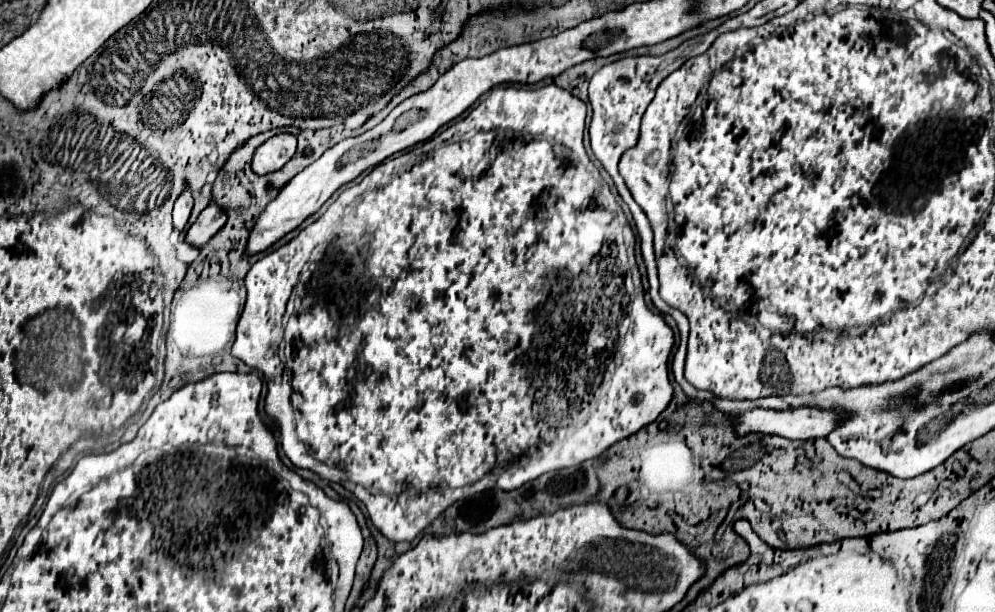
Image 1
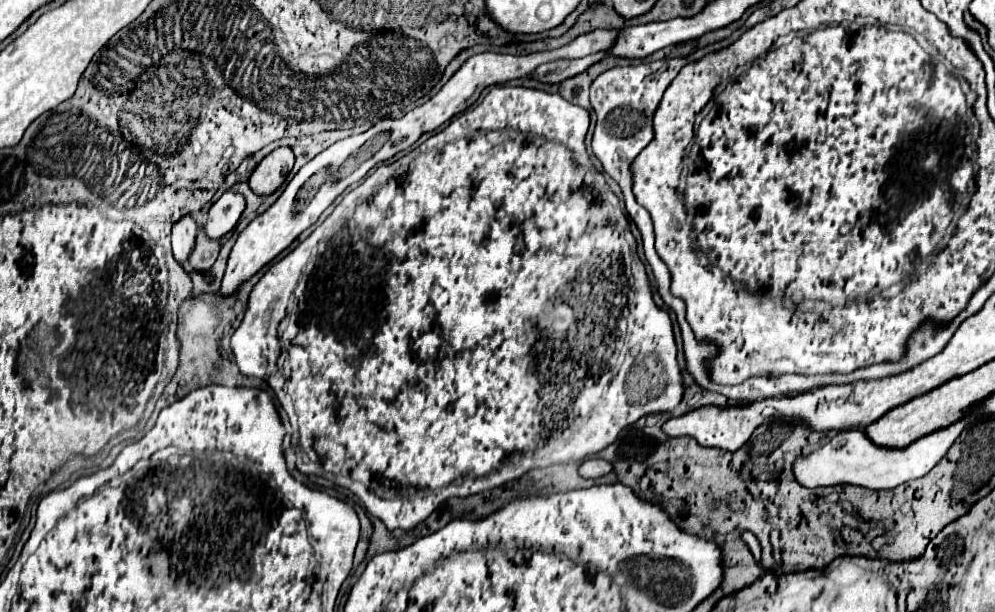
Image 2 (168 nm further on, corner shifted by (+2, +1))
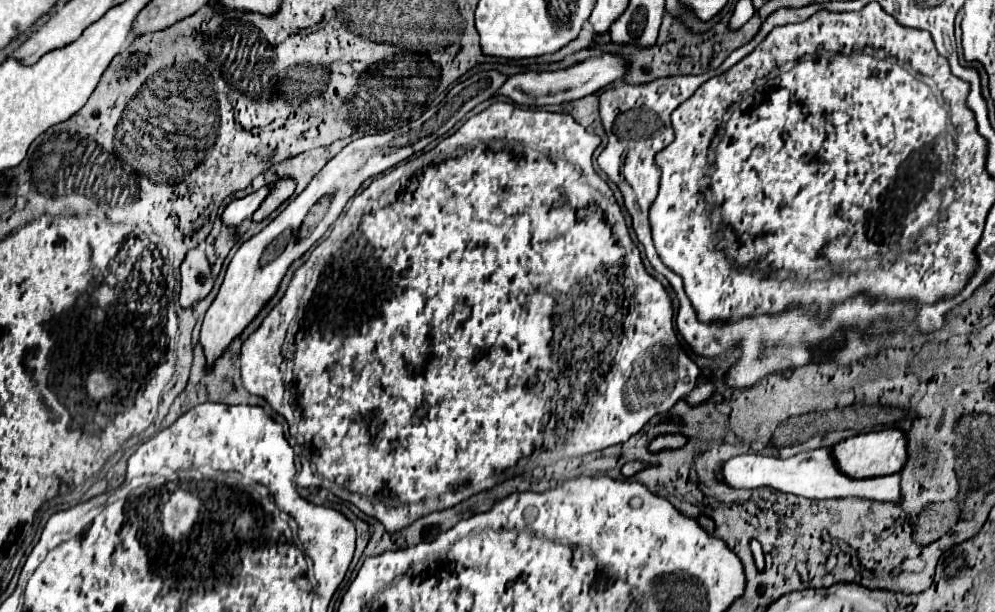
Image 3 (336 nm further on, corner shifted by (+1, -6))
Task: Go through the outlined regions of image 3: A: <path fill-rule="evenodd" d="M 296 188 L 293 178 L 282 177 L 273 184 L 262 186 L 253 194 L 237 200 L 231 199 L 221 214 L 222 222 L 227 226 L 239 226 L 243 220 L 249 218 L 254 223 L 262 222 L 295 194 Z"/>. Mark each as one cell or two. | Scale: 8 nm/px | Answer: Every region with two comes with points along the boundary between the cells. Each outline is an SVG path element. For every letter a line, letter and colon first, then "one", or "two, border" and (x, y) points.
A: two, border (272, 184), (271, 190), (251, 217)

